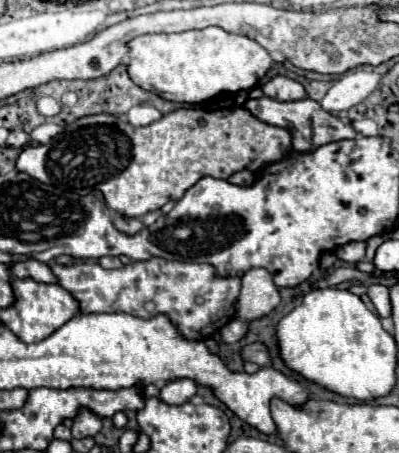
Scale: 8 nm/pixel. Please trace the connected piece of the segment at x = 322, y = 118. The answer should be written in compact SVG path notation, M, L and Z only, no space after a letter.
M261 96L257 100L247 100L245 108L253 116L257 116L259 120L263 120L271 126L279 126L279 128L289 130L293 150L297 150L297 152L309 152L309 150L315 150L315 148L319 148L323 144L329 144L333 140L345 140L345 138L355 138L357 136L357 132L353 130L353 126L349 122L343 122L341 118L325 112L319 106L319 102L315 102L311 98L303 98L303 100L297 100L297 102L279 102L279 100Z

